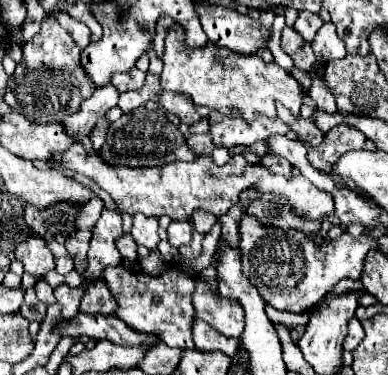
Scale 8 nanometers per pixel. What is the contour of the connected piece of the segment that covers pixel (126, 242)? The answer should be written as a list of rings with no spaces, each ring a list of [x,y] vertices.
[[[124,234],[123,238],[119,238],[117,248],[119,248],[123,258],[131,258],[131,260],[137,258],[137,244],[135,244],[135,240],[131,238],[130,234]]]

